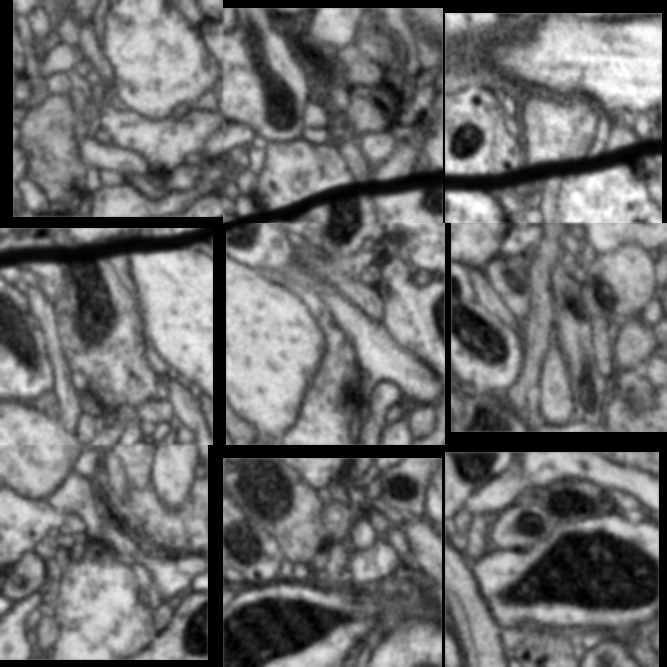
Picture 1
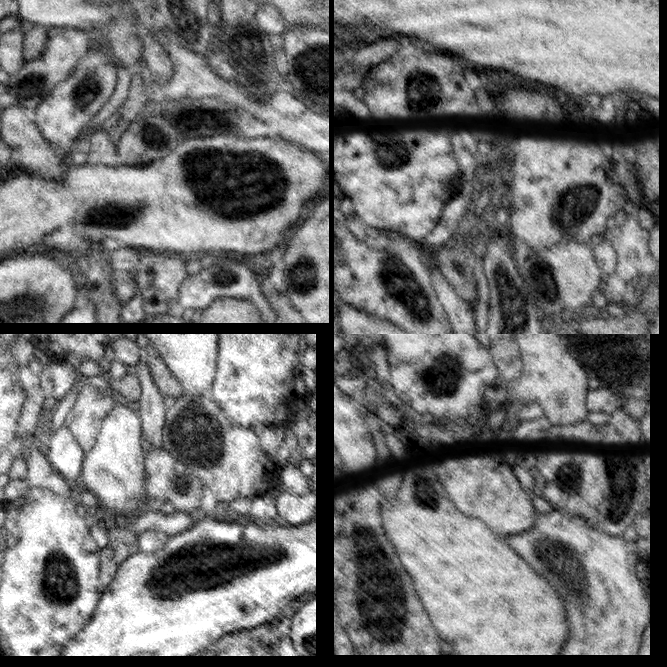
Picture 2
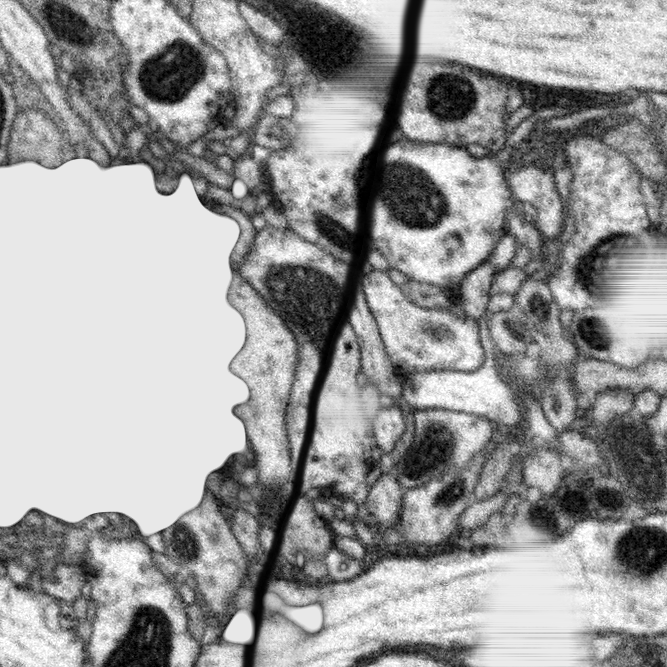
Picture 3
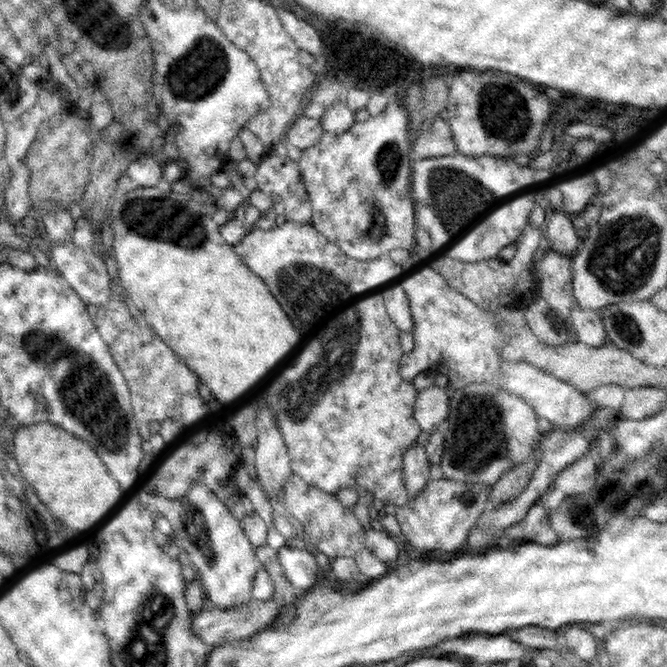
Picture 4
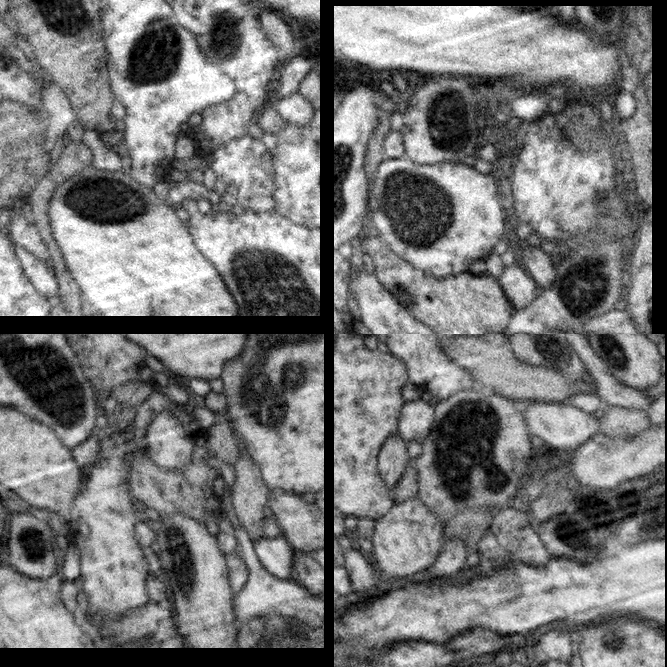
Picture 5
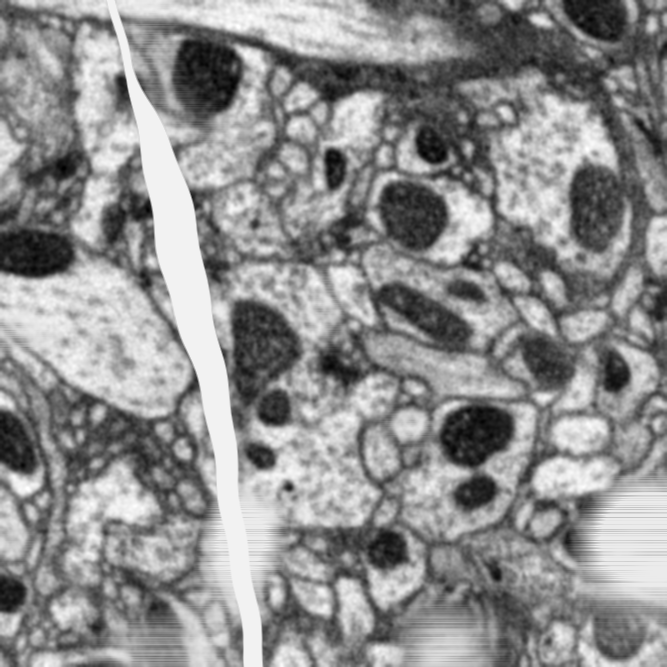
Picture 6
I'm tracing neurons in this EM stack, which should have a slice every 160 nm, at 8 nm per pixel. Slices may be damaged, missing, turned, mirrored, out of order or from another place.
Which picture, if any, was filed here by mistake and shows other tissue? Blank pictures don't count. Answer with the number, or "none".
none

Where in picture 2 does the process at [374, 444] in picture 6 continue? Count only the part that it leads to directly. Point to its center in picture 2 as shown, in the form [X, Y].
[21, 135]

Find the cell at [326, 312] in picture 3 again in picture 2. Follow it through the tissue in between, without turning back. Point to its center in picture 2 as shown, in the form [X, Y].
[256, 379]

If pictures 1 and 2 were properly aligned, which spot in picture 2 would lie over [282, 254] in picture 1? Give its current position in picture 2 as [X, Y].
[552, 538]

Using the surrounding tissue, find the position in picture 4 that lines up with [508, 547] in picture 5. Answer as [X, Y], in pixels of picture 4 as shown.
[532, 536]

